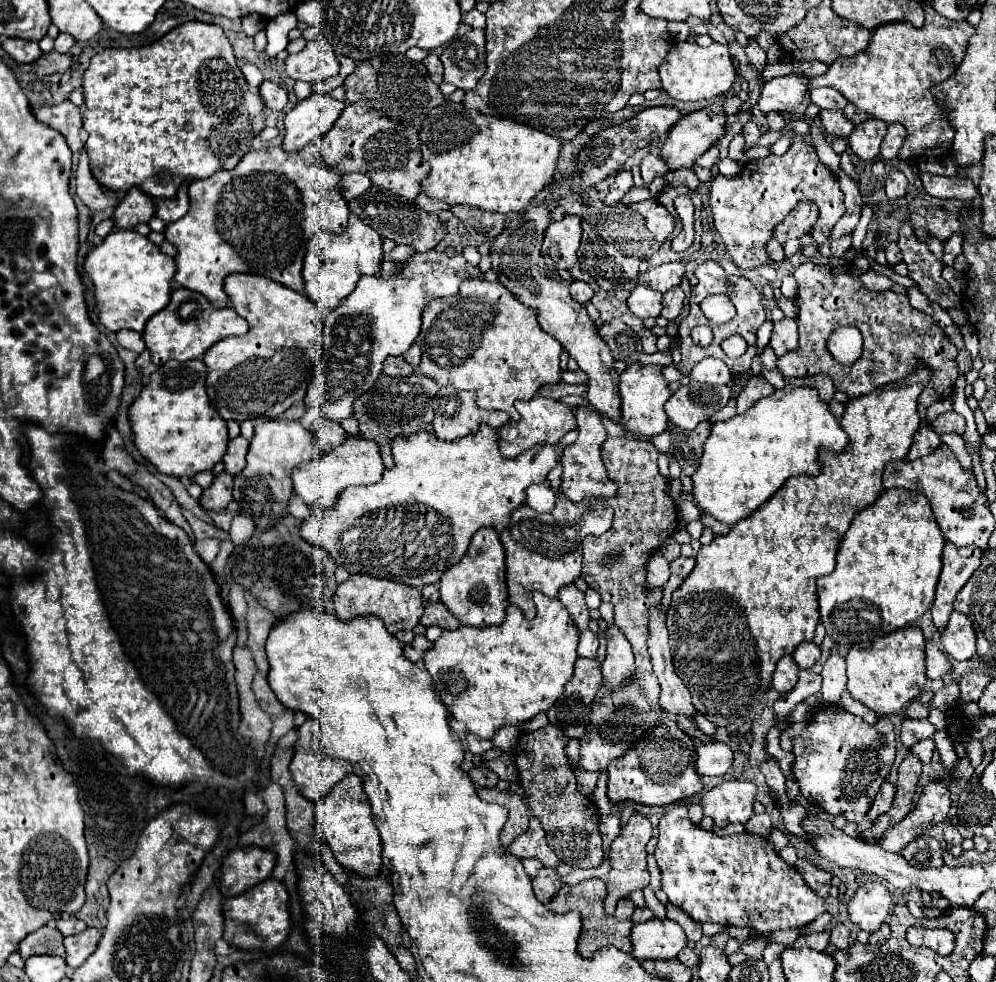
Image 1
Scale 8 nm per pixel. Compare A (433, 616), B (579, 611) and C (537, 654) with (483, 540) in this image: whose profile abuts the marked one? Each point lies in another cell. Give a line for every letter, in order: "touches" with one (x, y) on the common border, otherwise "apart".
A: touches (450, 612)
B: apart
C: touches (489, 625)

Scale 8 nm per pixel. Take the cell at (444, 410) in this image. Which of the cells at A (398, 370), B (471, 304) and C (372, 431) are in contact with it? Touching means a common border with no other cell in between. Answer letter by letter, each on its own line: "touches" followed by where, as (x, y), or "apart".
A: apart
B: touches (474, 400)
C: touches (433, 409)

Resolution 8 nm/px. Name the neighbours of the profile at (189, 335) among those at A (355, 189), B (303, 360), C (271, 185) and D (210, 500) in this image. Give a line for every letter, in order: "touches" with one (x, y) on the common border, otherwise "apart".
A: apart
B: touches (231, 335)
C: touches (203, 296)
D: apart

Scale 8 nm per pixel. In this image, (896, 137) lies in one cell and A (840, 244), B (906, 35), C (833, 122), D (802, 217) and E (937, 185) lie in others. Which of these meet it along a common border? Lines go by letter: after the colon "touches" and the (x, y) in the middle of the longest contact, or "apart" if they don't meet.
A: apart
B: touches (905, 135)
C: apart
D: apart
E: apart

